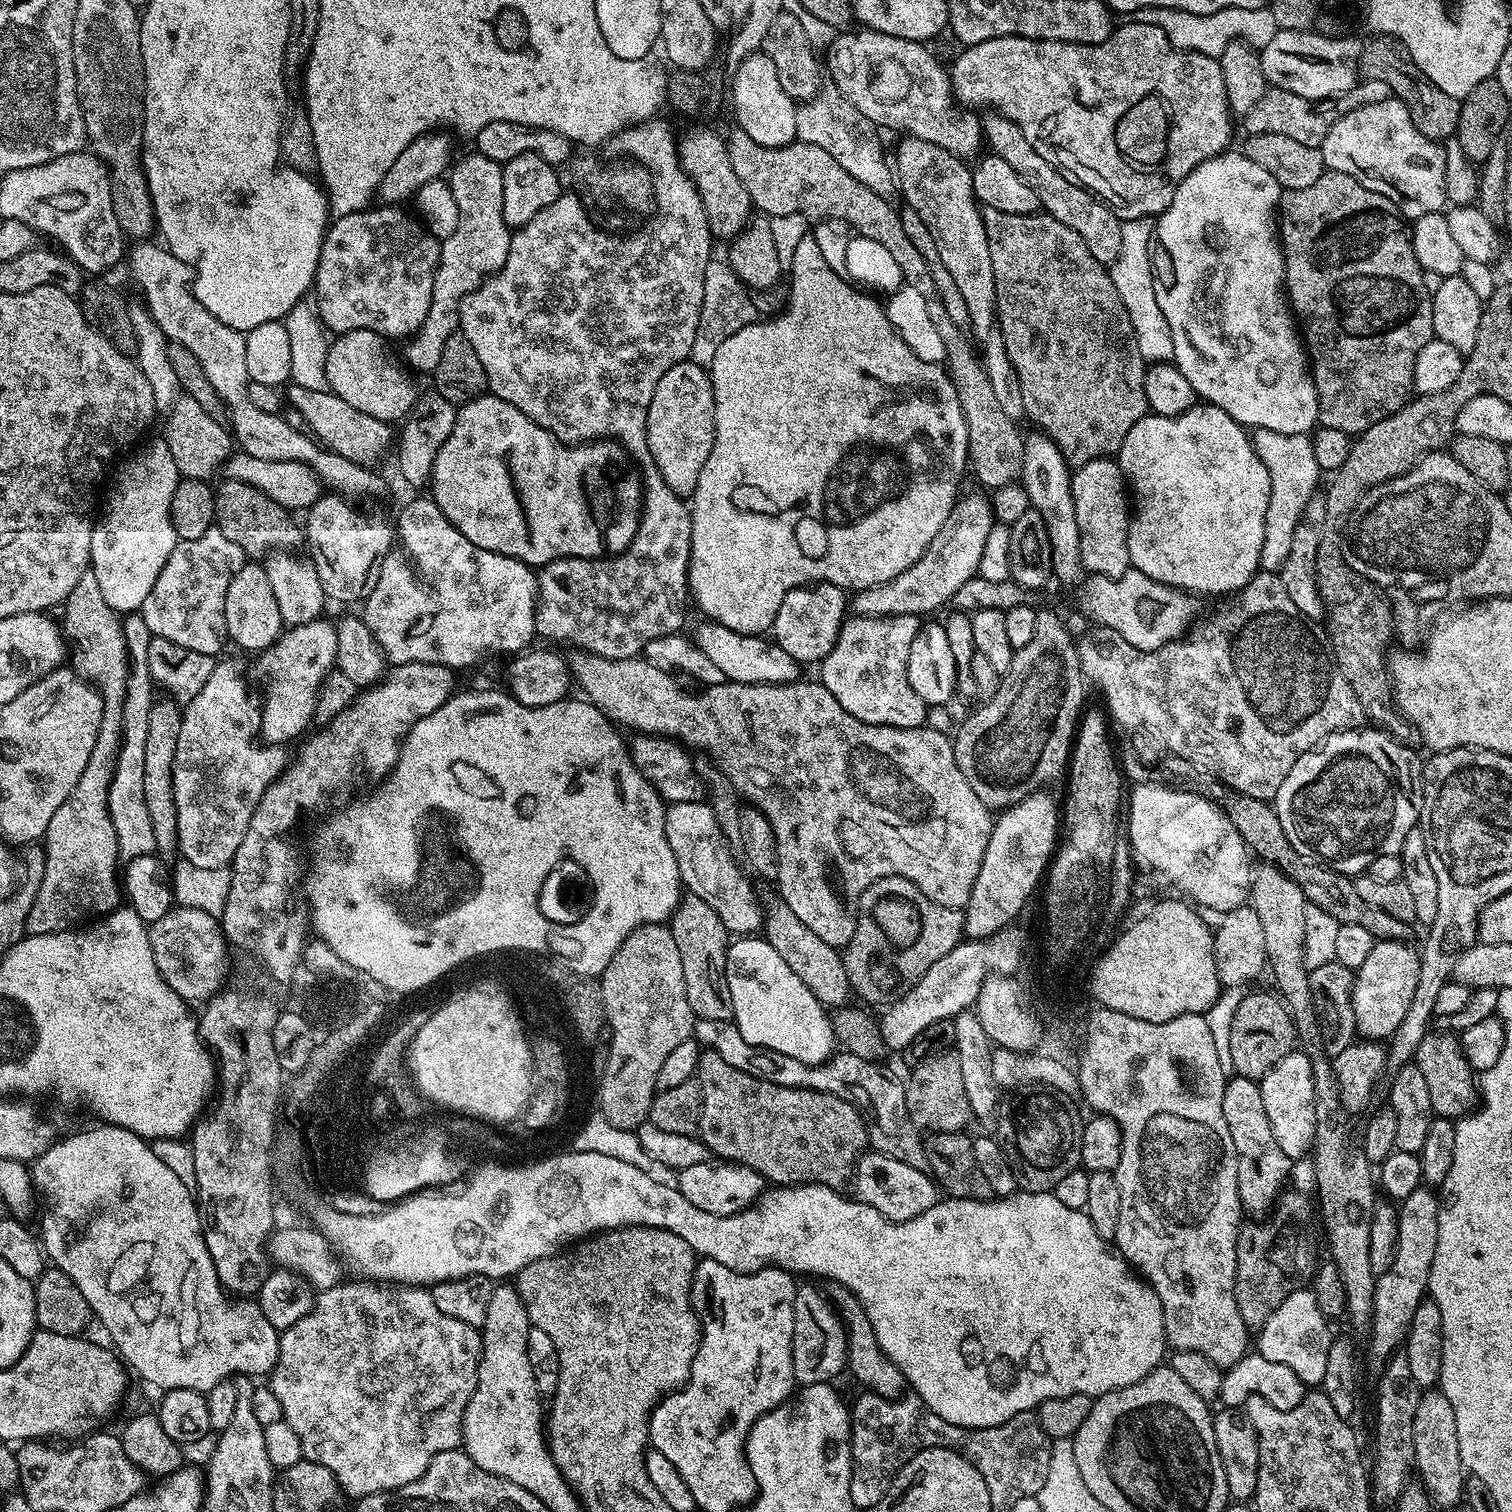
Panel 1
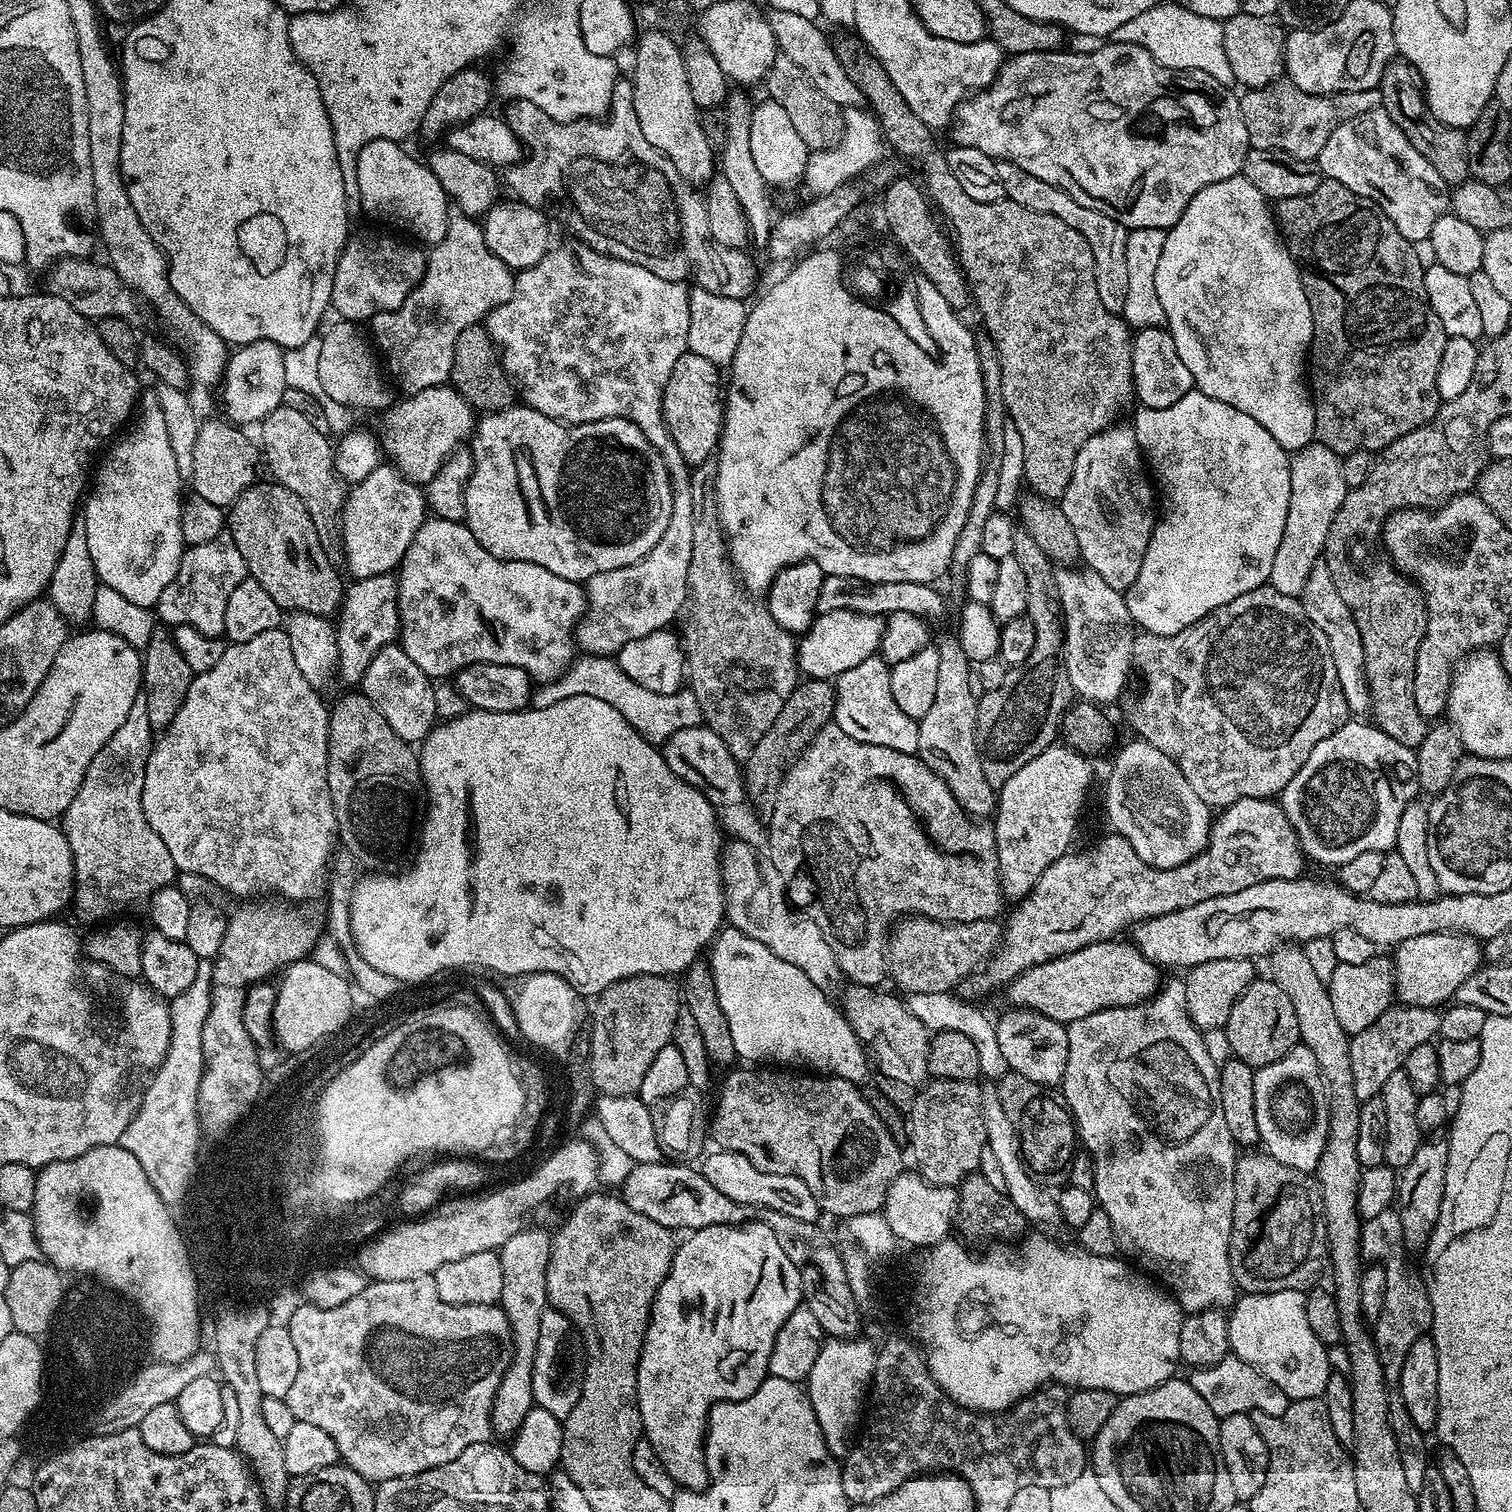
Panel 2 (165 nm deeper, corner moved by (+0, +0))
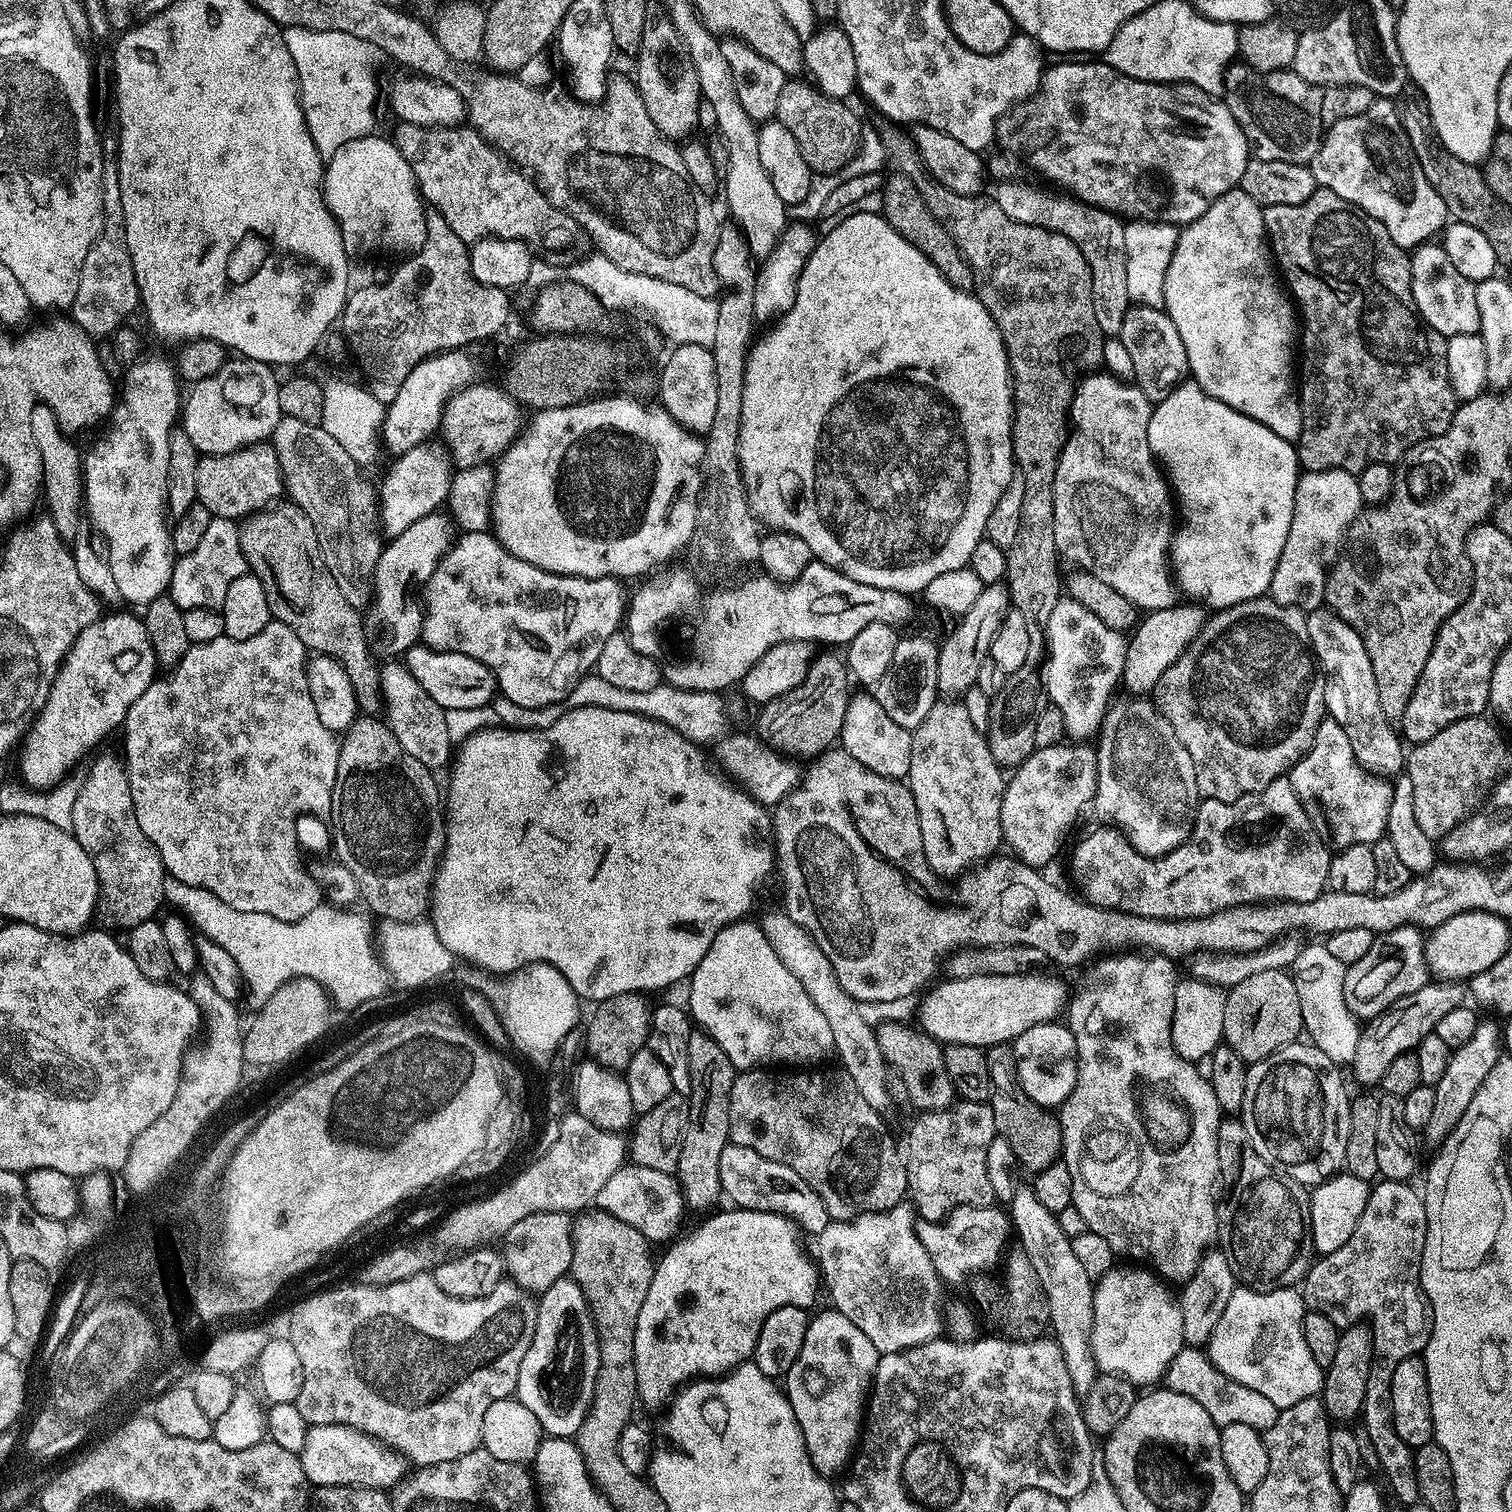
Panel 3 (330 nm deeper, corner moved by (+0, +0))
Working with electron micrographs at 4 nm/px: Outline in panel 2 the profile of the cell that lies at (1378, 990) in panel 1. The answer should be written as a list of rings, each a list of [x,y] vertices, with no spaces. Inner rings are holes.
[[[1435,932],[1422,934],[1418,938],[1406,938],[1406,942],[1395,945],[1395,952],[1396,987],[1394,992],[1400,1004],[1413,1004],[1427,1008],[1447,1005],[1455,997],[1458,986],[1462,986],[1462,982],[1466,982],[1466,978],[1470,978],[1470,974],[1474,974],[1482,966],[1481,941],[1463,932]]]

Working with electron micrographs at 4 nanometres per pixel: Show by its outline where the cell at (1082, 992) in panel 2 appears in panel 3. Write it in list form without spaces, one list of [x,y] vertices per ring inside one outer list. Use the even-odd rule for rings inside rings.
[[[964,974],[961,980],[948,980],[945,984],[937,983],[927,993],[928,997],[918,1004],[918,1021],[923,1035],[939,1040],[941,1045],[965,1044],[982,1049],[993,1048],[995,1044],[1007,1044],[1016,1041],[1030,1026],[1055,1021],[1056,1015],[1066,1008],[1066,995],[1060,981],[1045,974],[1029,974],[1027,976],[977,976]]]

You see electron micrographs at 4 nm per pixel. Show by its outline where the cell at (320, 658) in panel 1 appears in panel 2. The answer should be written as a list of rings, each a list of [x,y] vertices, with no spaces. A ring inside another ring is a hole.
[[[395,575],[371,576],[347,585],[342,607],[338,612],[336,646],[338,648],[338,676],[348,684],[359,685],[366,674],[366,666],[374,662],[378,650],[397,643],[400,635],[400,611],[396,605]]]

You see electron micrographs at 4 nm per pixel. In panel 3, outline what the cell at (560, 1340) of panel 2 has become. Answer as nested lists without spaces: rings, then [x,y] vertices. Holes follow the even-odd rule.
[[[571,1278],[559,1280],[549,1288],[543,1289],[538,1300],[538,1322],[534,1330],[534,1338],[530,1342],[530,1350],[526,1350],[526,1358],[522,1358],[522,1366],[518,1370],[514,1396],[530,1410],[531,1414],[534,1414],[549,1437],[575,1437],[594,1402],[596,1380],[600,1376],[600,1335],[591,1315],[584,1314],[576,1320],[576,1312],[587,1313],[589,1308],[582,1286]]]

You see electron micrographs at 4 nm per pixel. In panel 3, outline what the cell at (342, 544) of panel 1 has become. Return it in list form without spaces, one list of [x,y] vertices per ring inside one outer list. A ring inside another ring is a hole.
[[[440,442],[419,444],[399,453],[395,459],[384,481],[378,484],[380,520],[389,537],[402,534],[410,522],[418,522],[418,518],[426,518],[426,514],[437,511],[447,501],[454,475],[451,455]]]

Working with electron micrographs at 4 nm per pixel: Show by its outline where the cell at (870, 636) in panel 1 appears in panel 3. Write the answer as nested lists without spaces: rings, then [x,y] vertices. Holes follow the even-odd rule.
[[[853,695],[848,702],[846,718],[840,731],[839,743],[866,770],[890,780],[903,781],[910,770],[910,750],[912,749],[912,732],[898,726],[876,701],[875,695]]]

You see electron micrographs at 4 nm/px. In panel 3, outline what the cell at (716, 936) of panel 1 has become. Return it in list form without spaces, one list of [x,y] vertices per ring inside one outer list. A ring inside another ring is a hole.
[[[699,1030],[692,1031],[690,1042],[686,1042],[686,1062],[690,1062],[692,1083],[692,1094],[688,1101],[690,1126],[686,1126],[686,1142],[682,1146],[682,1158],[678,1158],[675,1175],[689,1209],[712,1210],[722,1200],[718,1162],[722,1162],[722,1150],[726,1150],[730,1143],[730,1086],[734,1086],[738,1070],[730,1058],[726,1058],[726,1050],[722,1050],[714,1038]]]

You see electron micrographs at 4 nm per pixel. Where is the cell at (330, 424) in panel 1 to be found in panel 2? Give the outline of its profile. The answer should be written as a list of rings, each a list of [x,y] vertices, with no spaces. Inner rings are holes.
[[[444,384],[405,395],[403,399],[401,404],[393,403],[383,413],[384,421],[380,424],[378,439],[383,455],[396,460],[392,462],[397,472],[413,484],[427,486],[447,465],[444,463],[451,458],[452,451],[471,437],[478,416],[462,394]]]

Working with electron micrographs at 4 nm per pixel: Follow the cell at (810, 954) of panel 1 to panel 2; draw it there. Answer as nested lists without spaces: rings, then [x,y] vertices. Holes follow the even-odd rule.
[[[849,983],[847,987],[843,989],[845,992],[842,1011],[858,1039],[865,1045],[877,1044],[878,1047],[885,1048],[890,1055],[897,1056],[904,1063],[903,1071],[913,1081],[920,1079],[923,1081],[928,1076],[928,1041],[930,1039],[930,1031],[926,1025],[923,1025],[911,1013],[903,999],[898,1000],[894,996],[887,996],[886,993],[880,992],[884,990],[879,987],[854,983]]]

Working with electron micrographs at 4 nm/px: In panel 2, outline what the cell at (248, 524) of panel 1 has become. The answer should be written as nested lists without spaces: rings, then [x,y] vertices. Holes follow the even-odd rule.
[[[257,482],[247,488],[226,512],[226,530],[242,553],[248,576],[258,581],[282,610],[335,617],[342,604],[342,584],[340,588],[333,561],[322,550],[306,506],[286,486],[267,483]]]

